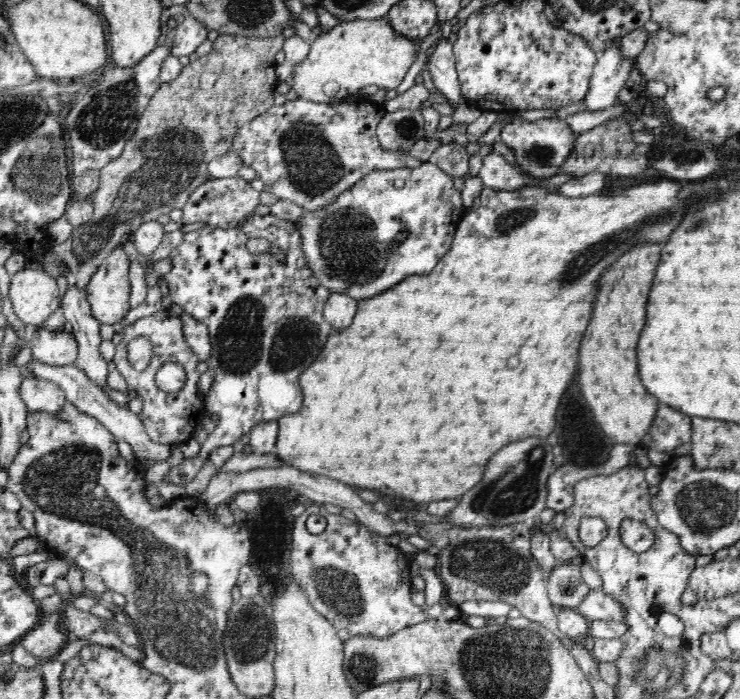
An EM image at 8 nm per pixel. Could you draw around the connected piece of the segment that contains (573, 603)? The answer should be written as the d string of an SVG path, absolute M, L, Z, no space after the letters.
M559 563L552 568L552 572L550 572L548 576L545 576L545 582L550 602L556 609L576 609L578 604L586 598L586 594L588 594L590 590L588 584L584 582L580 575L579 567L574 565Z

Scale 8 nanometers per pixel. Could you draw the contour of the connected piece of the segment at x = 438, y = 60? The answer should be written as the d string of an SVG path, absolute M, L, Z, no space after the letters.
M440 31L436 38L436 48L429 61L429 72L438 94L447 98L448 103L456 110L462 94L455 67L453 43L448 38L442 38Z

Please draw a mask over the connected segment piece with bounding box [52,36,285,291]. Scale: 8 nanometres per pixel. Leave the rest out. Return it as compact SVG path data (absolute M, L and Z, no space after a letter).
M220 36L213 42L210 53L183 66L174 80L160 83L144 114L140 116L134 134L124 146L122 156L110 160L100 171L98 189L88 198L94 208L93 217L84 224L74 226L66 242L52 245L52 251L68 263L78 290L85 290L92 274L112 249L120 247L143 222L156 220L174 208L182 209L194 189L211 179L208 163L231 150L237 130L274 105L274 88L278 84L275 54L282 50L284 42L284 38Z

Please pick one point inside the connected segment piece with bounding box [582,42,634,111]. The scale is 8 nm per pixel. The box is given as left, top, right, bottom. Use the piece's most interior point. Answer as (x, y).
(610, 73)

